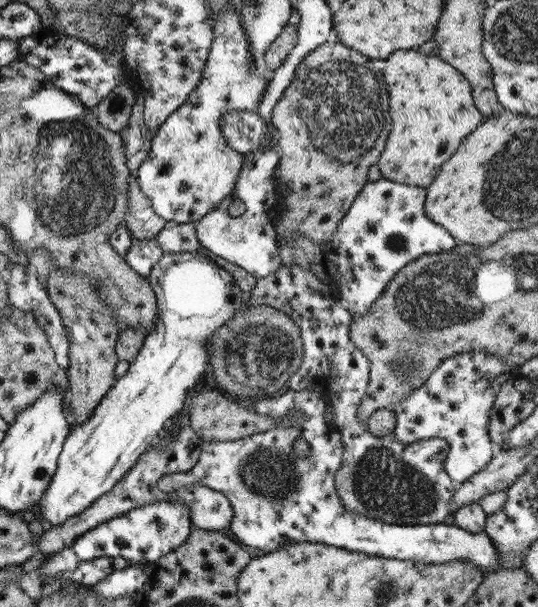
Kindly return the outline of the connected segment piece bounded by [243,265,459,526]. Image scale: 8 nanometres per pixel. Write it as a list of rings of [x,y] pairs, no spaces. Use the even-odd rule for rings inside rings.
[[[280,265],[269,276],[255,280],[255,285],[245,296],[243,304],[272,306],[298,324],[303,346],[301,367],[285,382],[285,388],[289,391],[309,389],[315,391],[324,403],[331,401],[333,407],[331,423],[338,430],[343,447],[341,464],[334,476],[335,494],[339,498],[339,504],[357,516],[381,520],[385,524],[415,526],[449,521],[447,503],[459,483],[452,481],[443,470],[443,460],[447,453],[446,443],[440,439],[428,439],[419,440],[411,445],[401,445],[393,438],[392,432],[382,437],[375,437],[367,432],[366,422],[359,422],[357,407],[369,381],[369,359],[351,342],[349,326],[352,323],[352,316],[331,294],[327,283],[319,281],[313,272],[299,265],[289,267]]]

